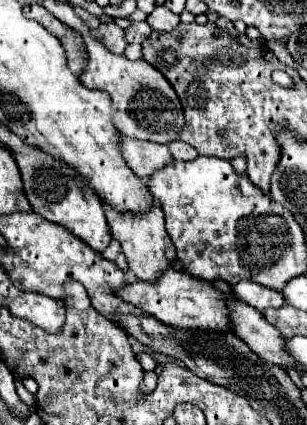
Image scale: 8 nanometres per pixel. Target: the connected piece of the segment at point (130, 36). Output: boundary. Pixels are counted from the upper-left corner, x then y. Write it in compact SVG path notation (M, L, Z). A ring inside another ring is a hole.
M134 22L134 24L126 30L126 40L128 40L128 42L138 42L138 44L142 44L150 34L152 34L152 28L150 28L146 22Z

